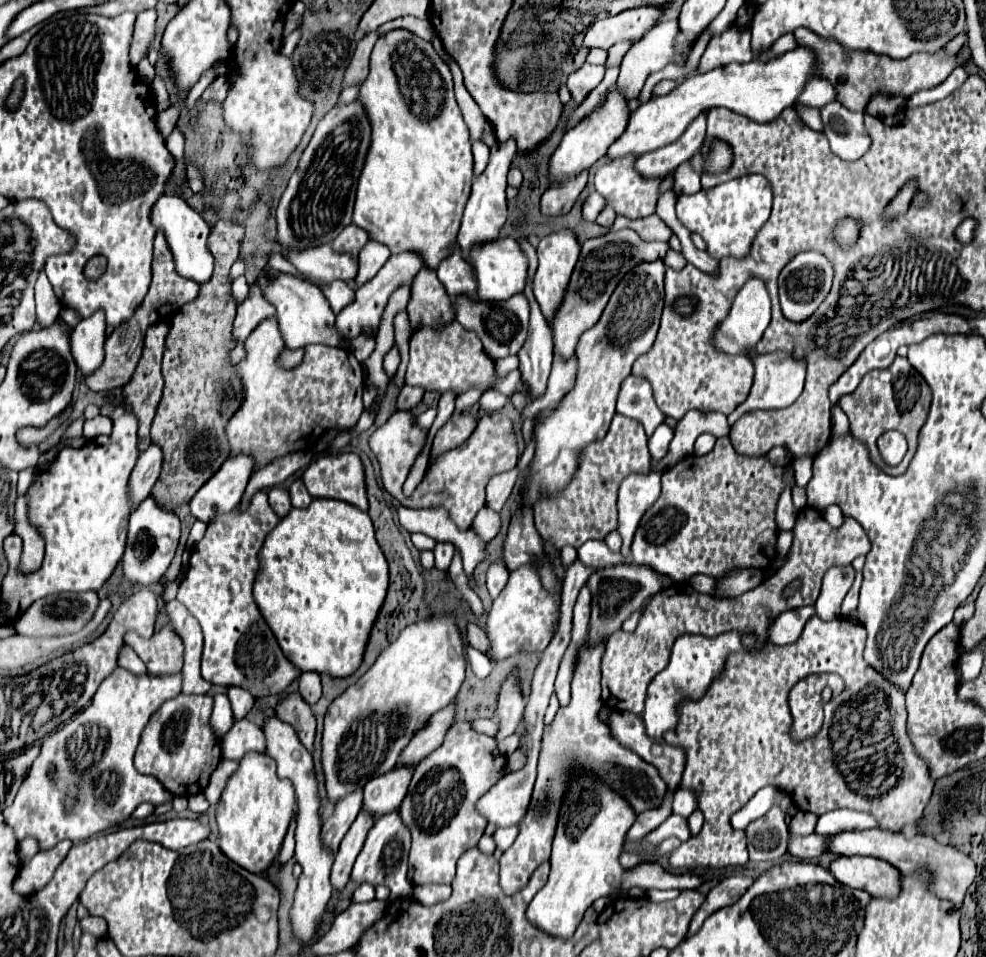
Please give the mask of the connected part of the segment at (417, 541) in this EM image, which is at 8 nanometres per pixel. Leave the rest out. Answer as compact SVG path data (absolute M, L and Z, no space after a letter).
M413 533L411 541L417 547L417 551L433 551L433 547L435 547L435 541L423 533Z

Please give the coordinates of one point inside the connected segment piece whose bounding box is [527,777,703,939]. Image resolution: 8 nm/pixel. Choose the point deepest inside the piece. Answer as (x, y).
(592, 825)

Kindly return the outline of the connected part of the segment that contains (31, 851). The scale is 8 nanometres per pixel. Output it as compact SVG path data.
M25 837L23 841L19 841L19 847L17 847L17 853L21 857L23 863L29 863L31 857L39 851L39 845L35 841L35 837Z

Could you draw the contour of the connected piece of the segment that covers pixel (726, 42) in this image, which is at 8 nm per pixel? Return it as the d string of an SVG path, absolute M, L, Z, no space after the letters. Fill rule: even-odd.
M731 25L721 35L715 35L699 63L699 73L707 73L711 69L729 65L733 61L751 61L751 29L739 29L739 25Z

